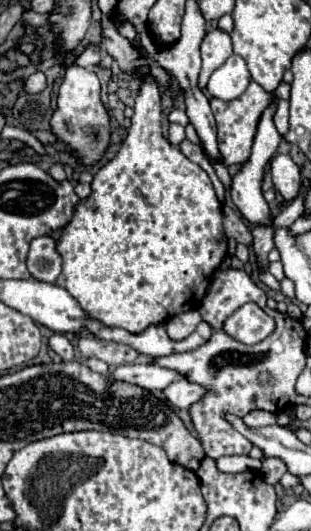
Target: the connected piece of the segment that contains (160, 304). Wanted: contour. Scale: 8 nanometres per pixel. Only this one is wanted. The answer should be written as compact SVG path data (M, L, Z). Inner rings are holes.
M142 80L128 136L118 154L96 172L92 194L78 204L58 240L62 274L56 284L66 288L88 316L102 320L106 326L126 328L128 332L142 332L150 324L160 324L184 310L196 310L206 296L214 270L228 252L222 228L222 204L208 174L164 138L160 118L160 88L154 80Z

